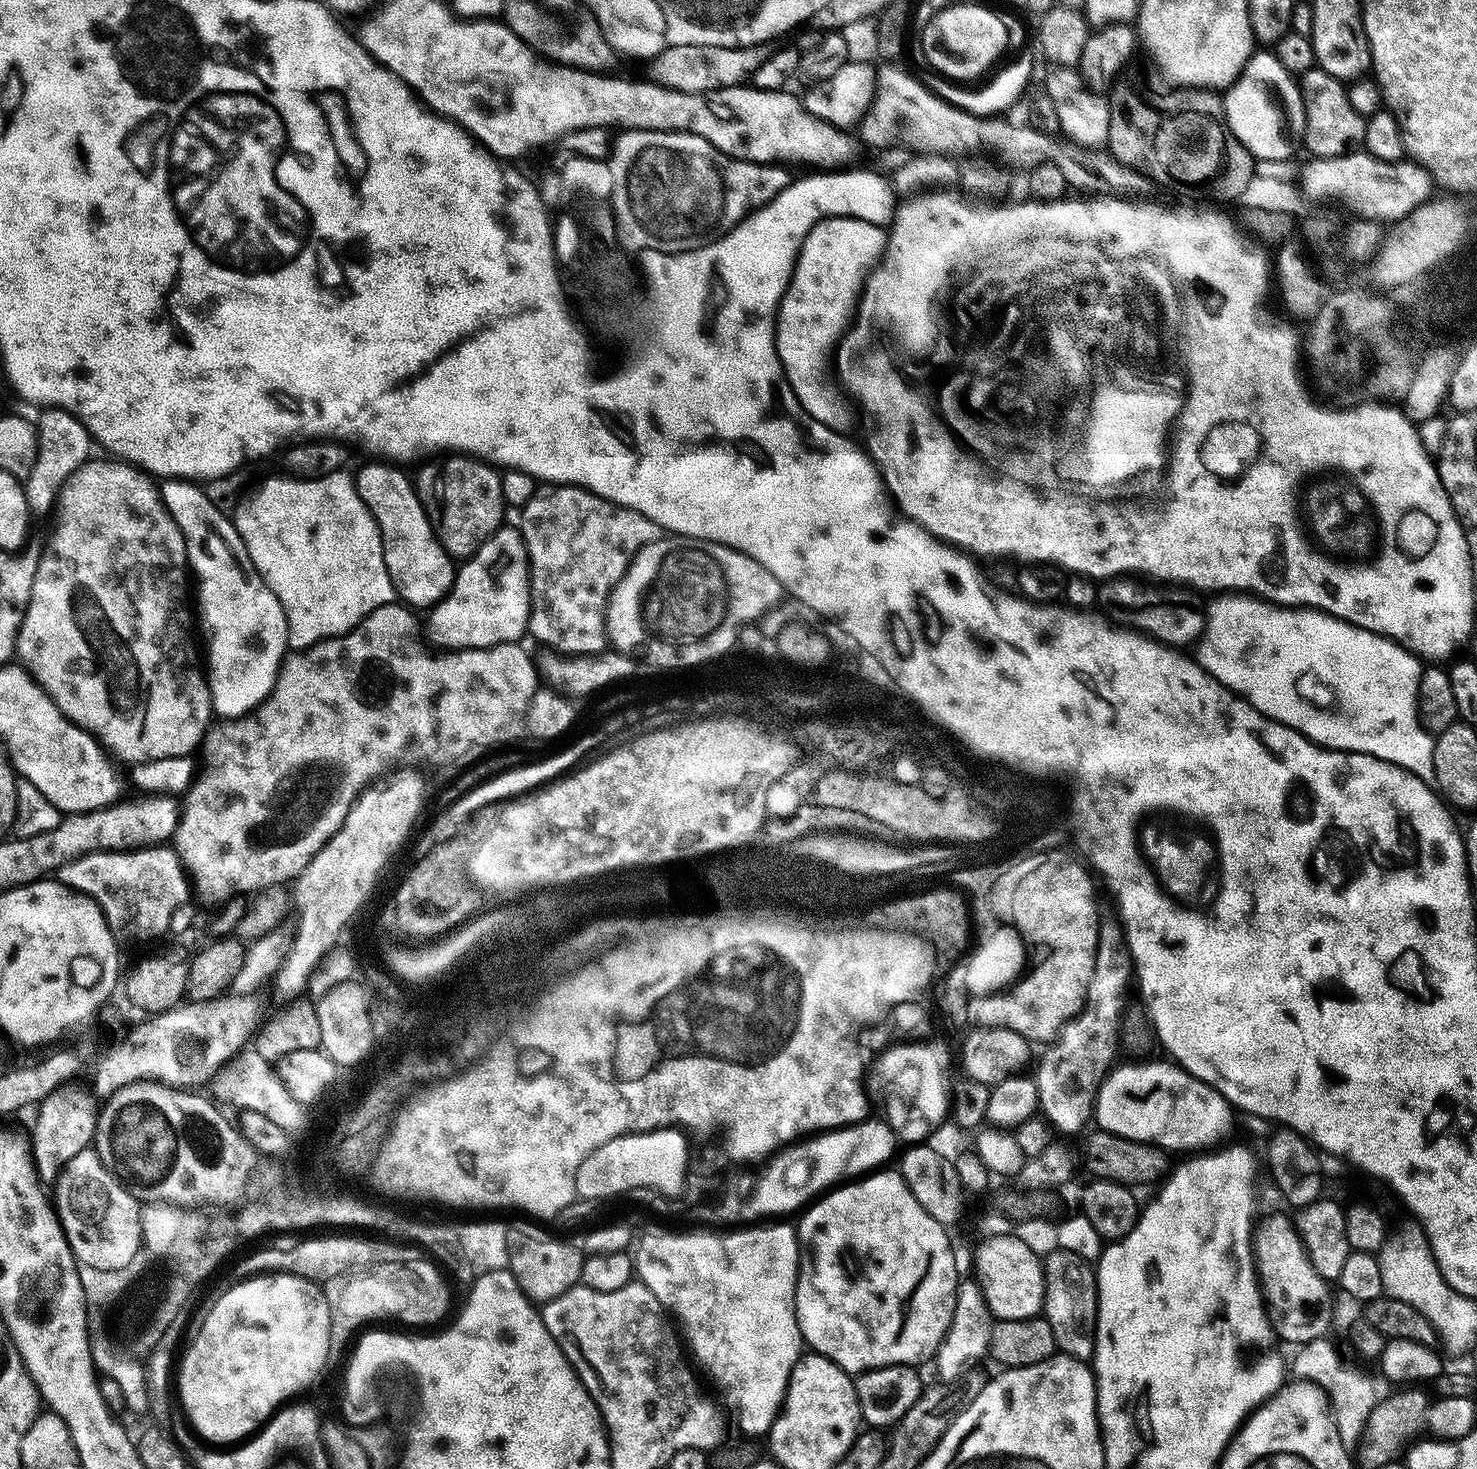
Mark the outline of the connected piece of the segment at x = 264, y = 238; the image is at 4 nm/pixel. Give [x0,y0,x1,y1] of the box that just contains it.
[168,92,310,272]

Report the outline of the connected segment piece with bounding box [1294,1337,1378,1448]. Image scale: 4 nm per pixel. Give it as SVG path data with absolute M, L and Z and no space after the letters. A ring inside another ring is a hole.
M1325 1337L1301 1345L1295 1352L1294 1370L1299 1379L1318 1385L1329 1400L1330 1415L1336 1424L1339 1437L1347 1448L1357 1447L1364 1434L1369 1414L1378 1401L1378 1393L1371 1382L1346 1368L1335 1348Z

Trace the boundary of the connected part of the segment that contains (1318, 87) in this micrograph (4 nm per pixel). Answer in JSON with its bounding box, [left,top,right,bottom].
[1298,66,1365,160]

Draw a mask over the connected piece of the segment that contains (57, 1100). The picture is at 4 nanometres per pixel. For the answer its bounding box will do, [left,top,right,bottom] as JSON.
[31,1086,98,1181]

